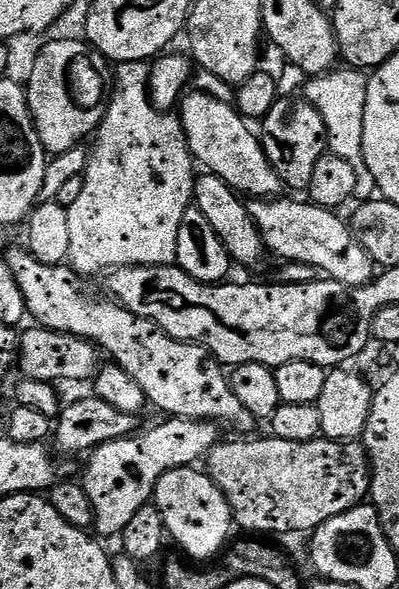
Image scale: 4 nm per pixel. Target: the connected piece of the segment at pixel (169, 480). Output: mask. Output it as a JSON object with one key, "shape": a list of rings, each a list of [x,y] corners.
{"shape":[[[194,466],[178,467],[165,473],[155,486],[153,506],[161,513],[168,536],[173,543],[175,539],[176,545],[184,551],[180,551],[184,556],[192,560],[211,558],[214,560],[228,546],[232,538],[230,537],[231,527],[233,528],[231,506],[210,475],[202,470],[199,470],[200,472],[195,470],[199,469]]]}

